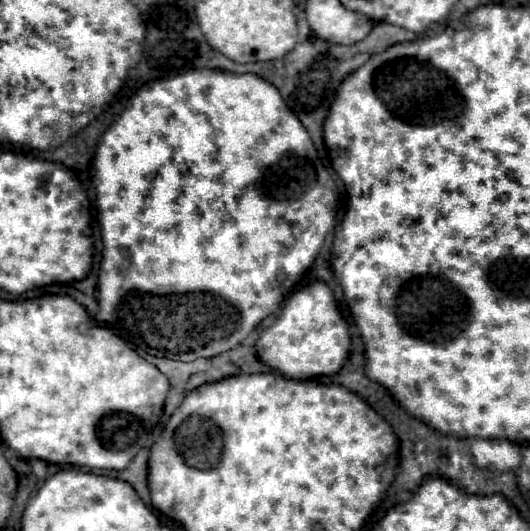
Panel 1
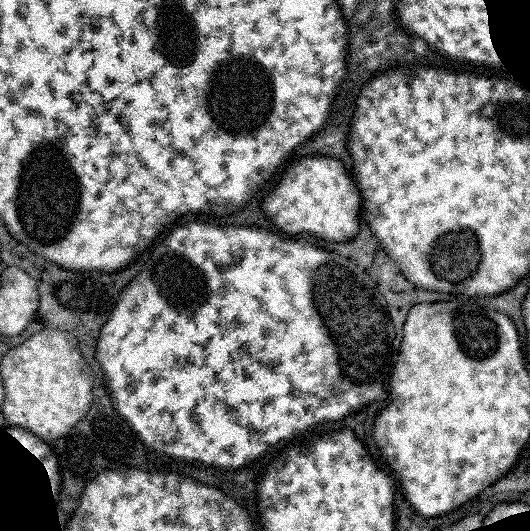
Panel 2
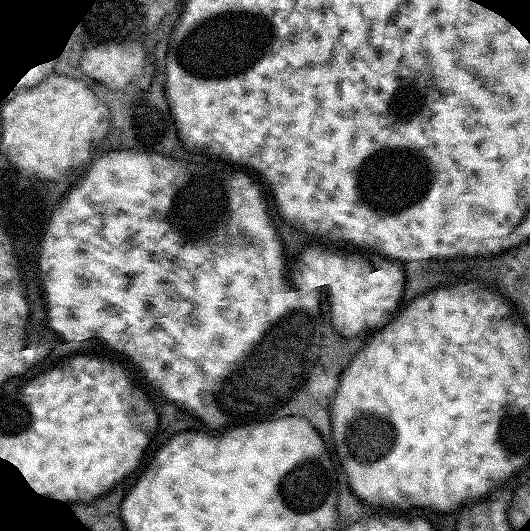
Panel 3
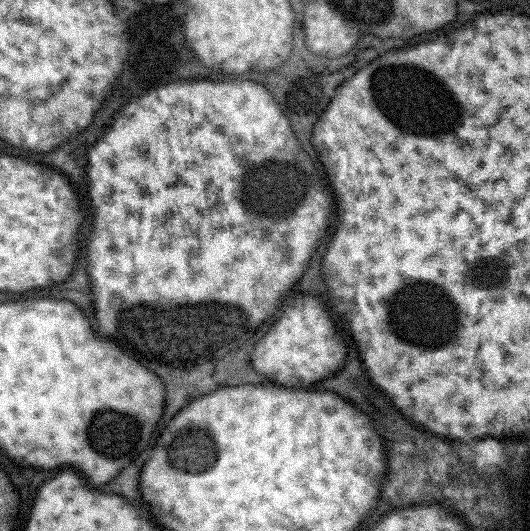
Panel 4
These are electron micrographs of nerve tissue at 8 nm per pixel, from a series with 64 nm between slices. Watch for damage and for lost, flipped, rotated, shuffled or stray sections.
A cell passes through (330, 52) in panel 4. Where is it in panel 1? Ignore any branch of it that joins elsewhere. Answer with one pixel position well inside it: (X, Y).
(330, 21)

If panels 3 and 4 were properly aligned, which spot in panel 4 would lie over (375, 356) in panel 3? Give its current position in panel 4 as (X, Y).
(259, 399)

